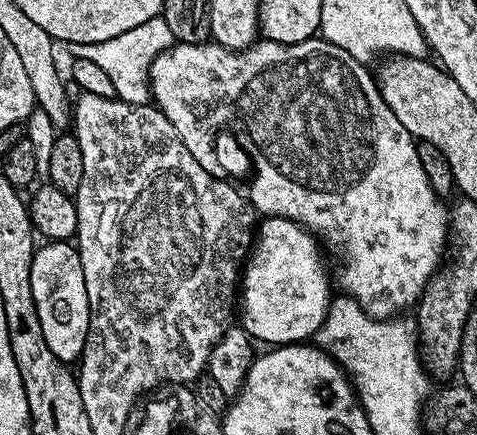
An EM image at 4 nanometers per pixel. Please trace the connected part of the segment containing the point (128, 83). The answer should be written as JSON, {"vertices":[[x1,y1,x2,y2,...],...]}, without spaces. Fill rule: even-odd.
{"vertices":[[157,16,138,27,133,27,130,31,123,32,122,35,115,36,114,39,93,44,73,43,66,45,65,51,71,55,72,60,88,59,103,68,111,78,118,100,129,105,146,105,152,96,148,80,149,69,158,54,172,48,174,43,165,17]]}

